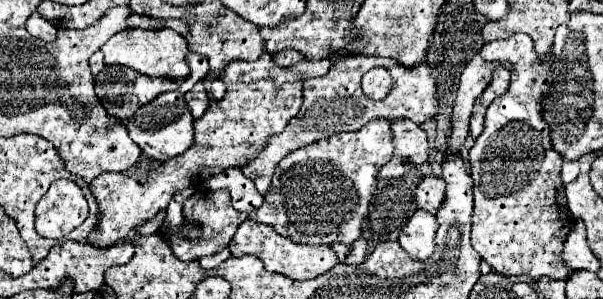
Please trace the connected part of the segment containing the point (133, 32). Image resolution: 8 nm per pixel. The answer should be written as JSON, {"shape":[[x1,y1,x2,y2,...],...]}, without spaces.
{"shape":[[125,29,113,35,101,51,105,53,107,65,125,65,149,77,167,77,167,79,185,79,189,75,189,65,185,61,187,43,173,29,159,31,143,31,143,29]]}

